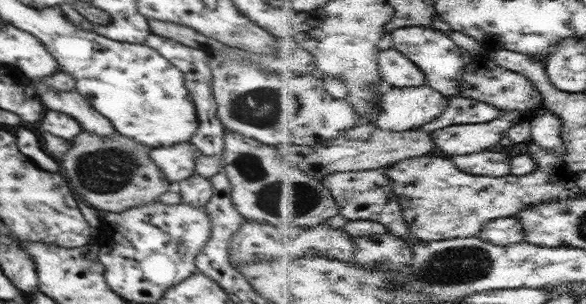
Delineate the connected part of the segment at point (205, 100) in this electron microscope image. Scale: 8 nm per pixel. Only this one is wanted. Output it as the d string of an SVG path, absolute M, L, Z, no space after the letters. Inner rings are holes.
M153 33L145 40L145 44L154 48L184 74L185 84L195 103L198 118L197 131L190 139L191 145L197 147L204 156L223 155L225 147L223 142L224 125L217 116L216 102L212 93L212 70L207 62L209 60L207 54L201 49L191 48L186 44L181 44L173 39L169 40L169 38Z

